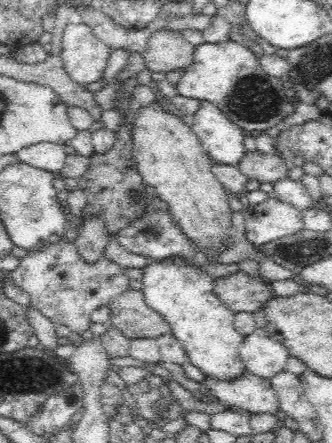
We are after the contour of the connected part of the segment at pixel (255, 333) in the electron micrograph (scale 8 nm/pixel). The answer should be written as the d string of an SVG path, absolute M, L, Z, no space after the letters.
M264 328L254 329L243 338L239 348L239 357L249 374L262 379L272 379L283 372L289 350L274 340Z

